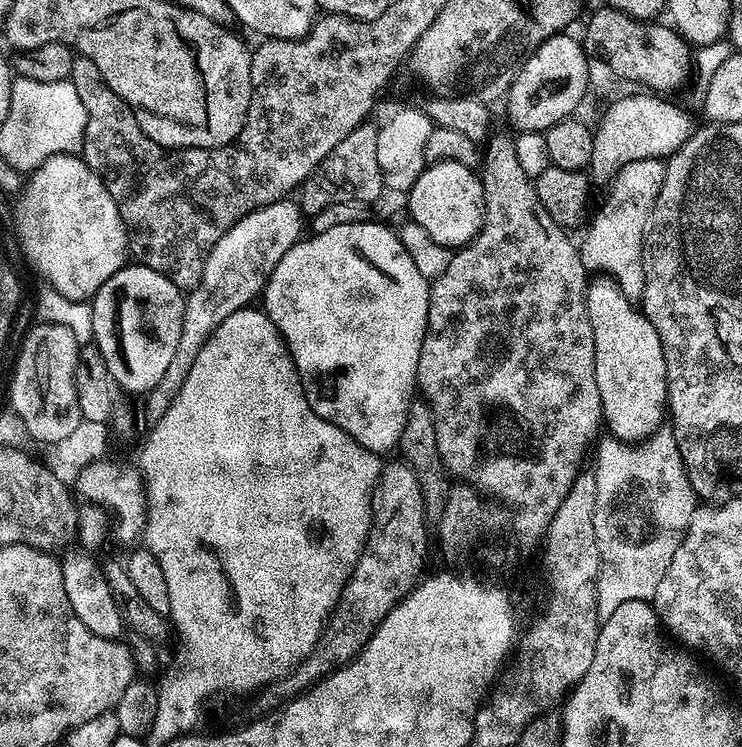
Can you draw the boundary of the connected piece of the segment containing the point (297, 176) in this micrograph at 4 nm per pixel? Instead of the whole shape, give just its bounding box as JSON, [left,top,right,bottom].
[70,38,336,290]

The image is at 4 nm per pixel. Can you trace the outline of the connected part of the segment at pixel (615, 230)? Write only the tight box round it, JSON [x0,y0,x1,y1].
[578,159,665,302]

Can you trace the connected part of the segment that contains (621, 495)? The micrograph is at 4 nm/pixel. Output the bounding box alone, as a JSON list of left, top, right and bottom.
[594,426,698,621]

